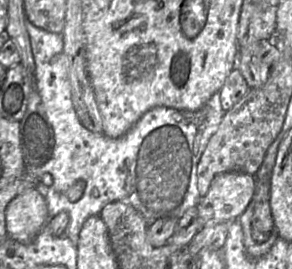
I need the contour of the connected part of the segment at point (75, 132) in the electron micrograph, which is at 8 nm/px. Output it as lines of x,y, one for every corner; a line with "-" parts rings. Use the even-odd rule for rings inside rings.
25,19
25,26
35,61
37,89
55,139
51,159
41,167
25,164
25,170
37,181
37,189
45,196
49,220
60,212
67,212
69,224
64,235
76,247
80,231
87,218
100,215
102,209
111,202
121,201
133,206
143,216
148,225
152,225
160,218
180,219
188,209
197,207
201,200
197,187
198,163
225,115
225,111
221,107
220,93
214,93
196,111
178,110
162,106
154,107
148,110
125,135
119,138
109,138
104,134
93,133
82,125
73,106
69,61
64,53
62,35
45,31
33,25
27,19
-
45,173
52,176
53,182
50,186
41,183
40,178
-
79,180
86,183
86,188
79,200
71,202
68,199
67,192

